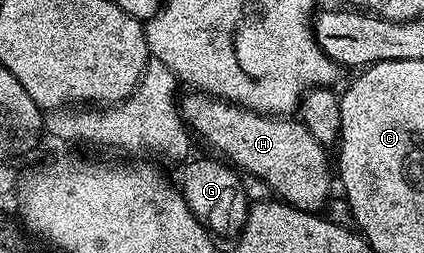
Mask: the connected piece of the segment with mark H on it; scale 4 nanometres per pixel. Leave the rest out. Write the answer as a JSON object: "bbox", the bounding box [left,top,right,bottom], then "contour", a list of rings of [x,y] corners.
{"bbox":[180,92,332,212],"contour":[[[201,92],[183,93],[180,113],[195,135],[198,133],[212,149],[219,150],[214,152],[233,163],[239,171],[247,170],[247,175],[266,181],[273,193],[289,206],[318,212],[329,200],[332,162],[326,159],[327,147],[320,145],[316,136],[308,132],[305,122],[290,116],[257,114]]]}

